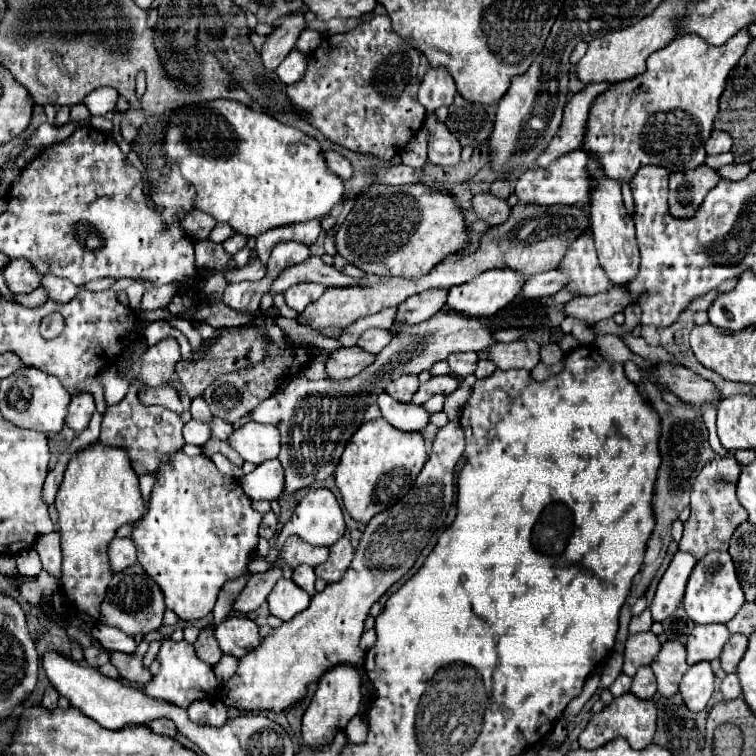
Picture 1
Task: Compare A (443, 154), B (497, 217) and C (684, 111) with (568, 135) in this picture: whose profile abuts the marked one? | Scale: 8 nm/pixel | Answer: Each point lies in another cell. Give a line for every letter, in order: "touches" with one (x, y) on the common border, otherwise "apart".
A: apart
B: apart
C: touches (588, 115)

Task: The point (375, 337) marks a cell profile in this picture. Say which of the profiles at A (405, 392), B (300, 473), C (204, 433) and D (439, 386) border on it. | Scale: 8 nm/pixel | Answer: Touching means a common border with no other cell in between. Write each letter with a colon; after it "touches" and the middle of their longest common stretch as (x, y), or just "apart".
A: apart
B: touches (389, 342)
C: apart
D: apart

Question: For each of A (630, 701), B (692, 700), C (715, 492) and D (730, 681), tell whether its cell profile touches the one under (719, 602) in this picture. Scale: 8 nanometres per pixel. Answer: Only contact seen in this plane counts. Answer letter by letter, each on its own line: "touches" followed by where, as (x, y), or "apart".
A: apart
B: apart
C: touches (712, 551)
D: apart

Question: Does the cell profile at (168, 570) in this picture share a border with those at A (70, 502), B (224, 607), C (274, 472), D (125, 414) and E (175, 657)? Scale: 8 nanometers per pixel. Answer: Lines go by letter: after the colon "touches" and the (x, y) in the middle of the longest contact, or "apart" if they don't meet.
A: touches (141, 517)
B: touches (223, 586)
C: touches (244, 491)
D: touches (166, 461)
E: apart

